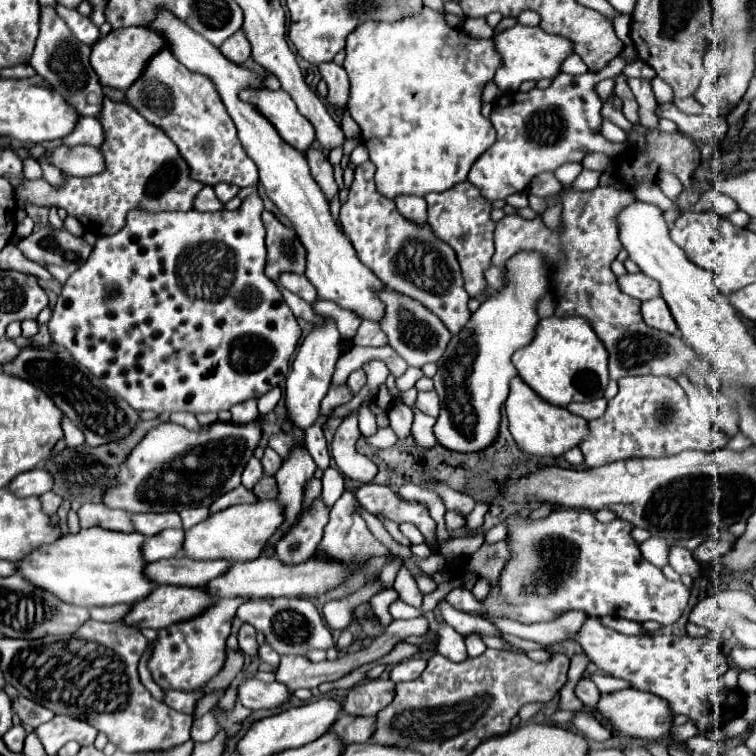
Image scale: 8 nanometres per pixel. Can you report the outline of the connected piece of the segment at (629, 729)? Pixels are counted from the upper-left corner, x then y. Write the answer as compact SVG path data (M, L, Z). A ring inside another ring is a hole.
M627 688L611 694L601 694L601 700L597 704L599 712L609 720L609 724L623 734L631 738L643 738L643 740L665 740L669 736L669 730L673 726L673 714L667 704L667 700L653 696L651 692L643 692L637 688Z

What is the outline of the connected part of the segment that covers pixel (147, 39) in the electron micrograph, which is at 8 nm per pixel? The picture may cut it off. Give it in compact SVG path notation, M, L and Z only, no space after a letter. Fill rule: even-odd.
M139 26L139 28L119 28L109 32L105 38L101 38L91 52L91 66L97 72L99 80L103 86L121 86L119 90L127 90L145 70L147 62L159 54L161 50L169 48L169 42L165 40L163 34L159 34L157 30Z

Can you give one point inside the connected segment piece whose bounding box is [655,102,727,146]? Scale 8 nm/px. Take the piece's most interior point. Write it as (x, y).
(710, 130)

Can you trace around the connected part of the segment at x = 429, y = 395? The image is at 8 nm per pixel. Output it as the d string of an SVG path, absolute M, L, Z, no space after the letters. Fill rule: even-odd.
M429 390L429 392L419 392L417 394L417 400L415 400L415 406L423 412L423 414L429 414L429 416L437 416L439 414L439 398L437 398L437 392L435 390Z

